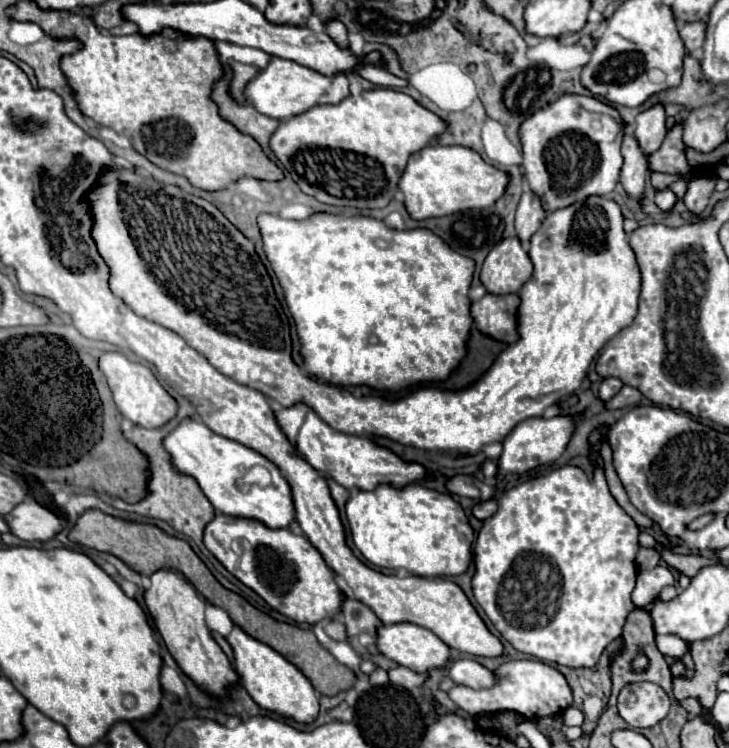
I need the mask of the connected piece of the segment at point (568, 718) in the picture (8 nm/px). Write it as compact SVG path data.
M570 706L570 708L564 710L564 722L570 724L570 726L580 726L584 722L584 714L578 708Z

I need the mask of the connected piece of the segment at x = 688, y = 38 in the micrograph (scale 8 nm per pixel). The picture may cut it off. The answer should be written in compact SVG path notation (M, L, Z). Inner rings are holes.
M702 20L678 22L678 30L680 30L680 38L684 40L686 48L692 54L698 54L700 48L704 46L704 40L706 40L706 22L702 22Z

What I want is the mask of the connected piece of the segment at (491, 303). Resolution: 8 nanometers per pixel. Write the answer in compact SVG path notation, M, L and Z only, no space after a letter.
M486 294L482 300L472 304L472 318L478 330L494 340L514 344L518 342L518 306L520 296L494 296Z

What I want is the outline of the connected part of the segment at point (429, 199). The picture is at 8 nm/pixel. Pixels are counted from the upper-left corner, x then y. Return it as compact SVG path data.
M432 144L414 154L402 174L400 190L406 196L408 214L414 220L450 216L462 210L492 206L510 184L510 174L484 162L478 152L466 146Z

